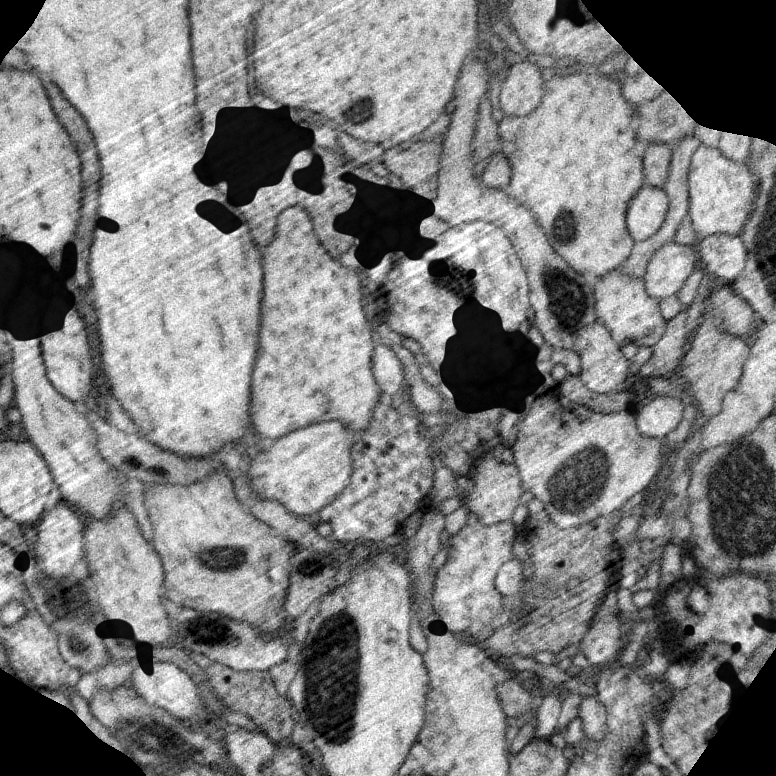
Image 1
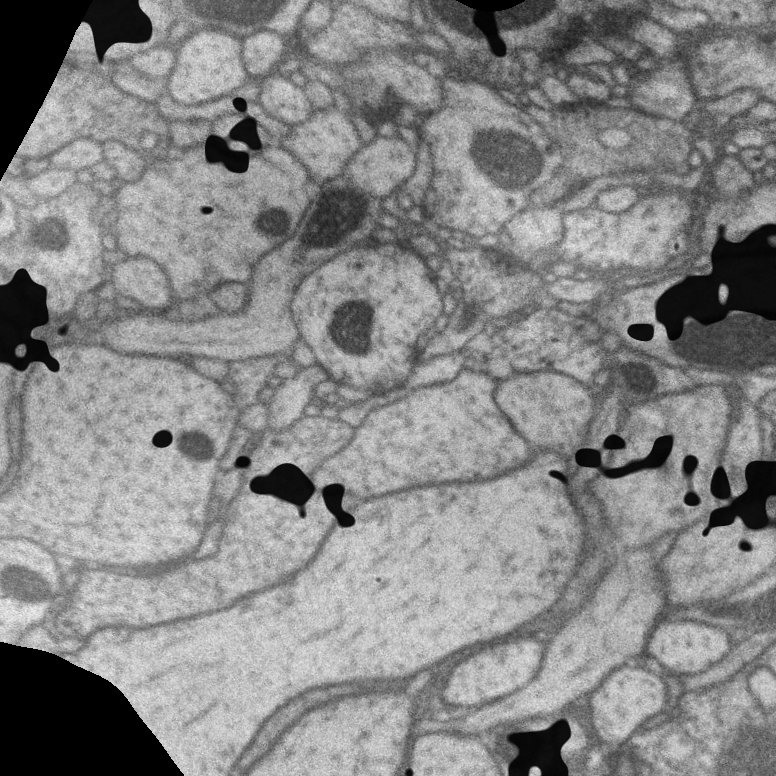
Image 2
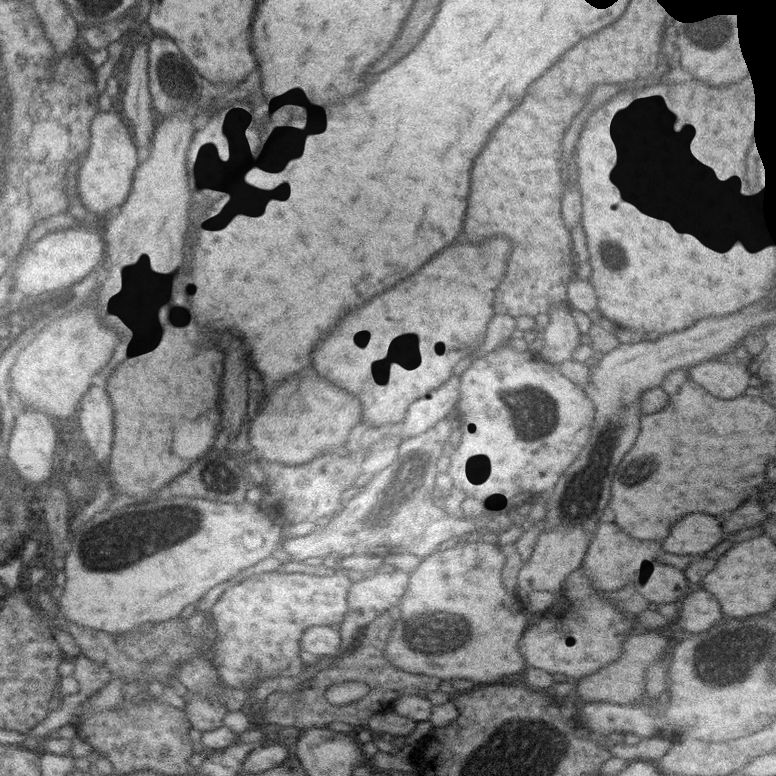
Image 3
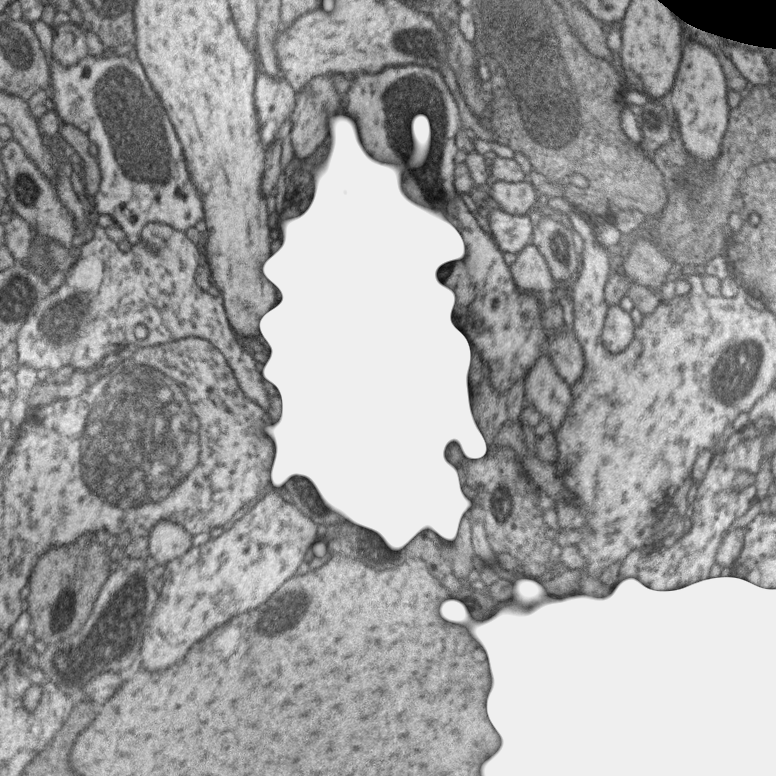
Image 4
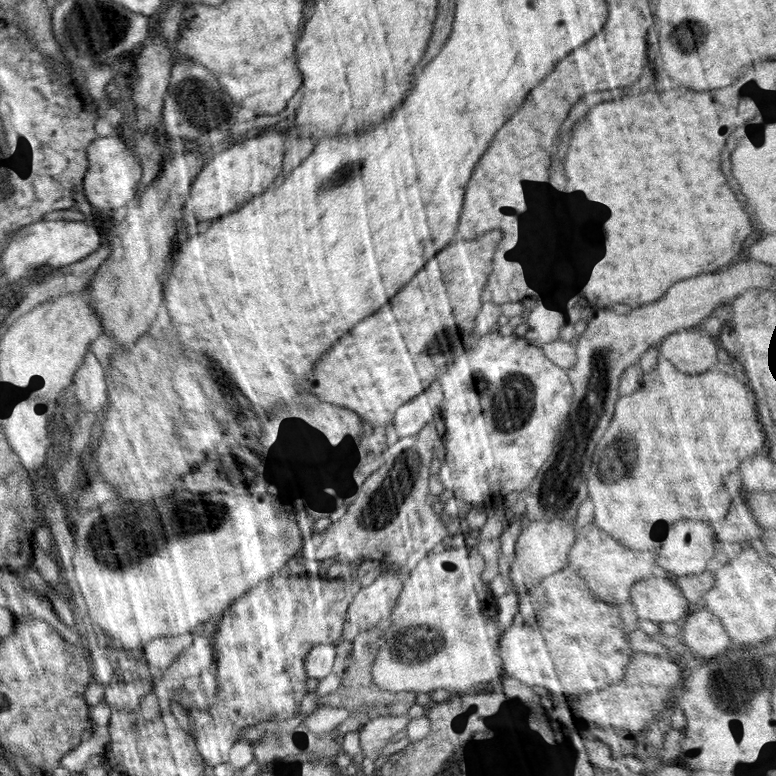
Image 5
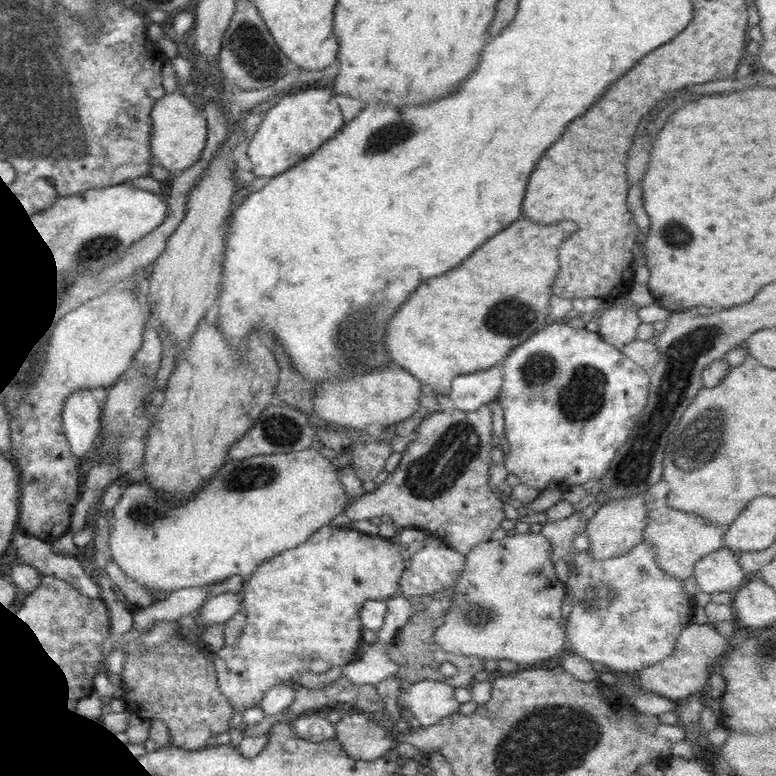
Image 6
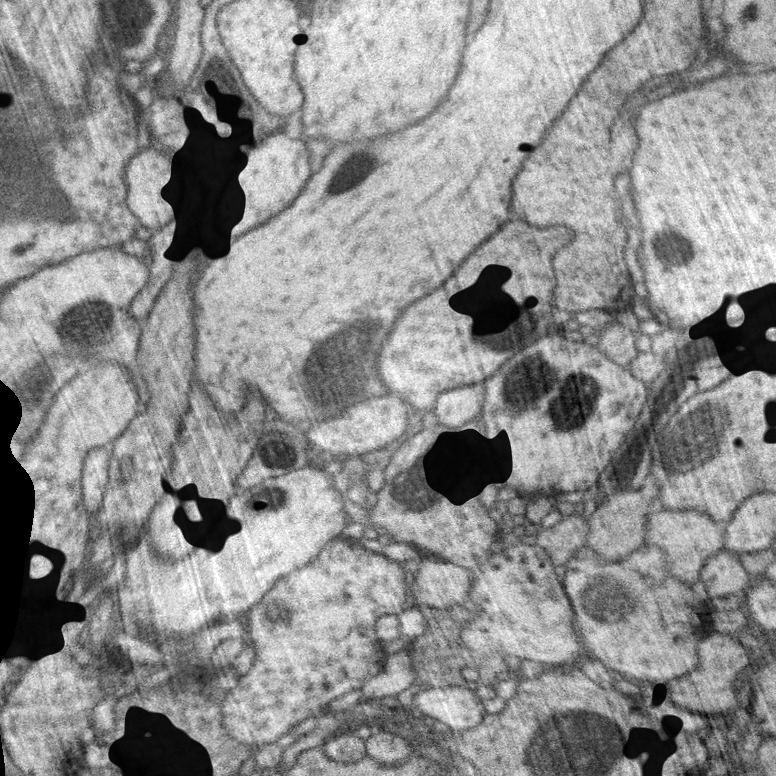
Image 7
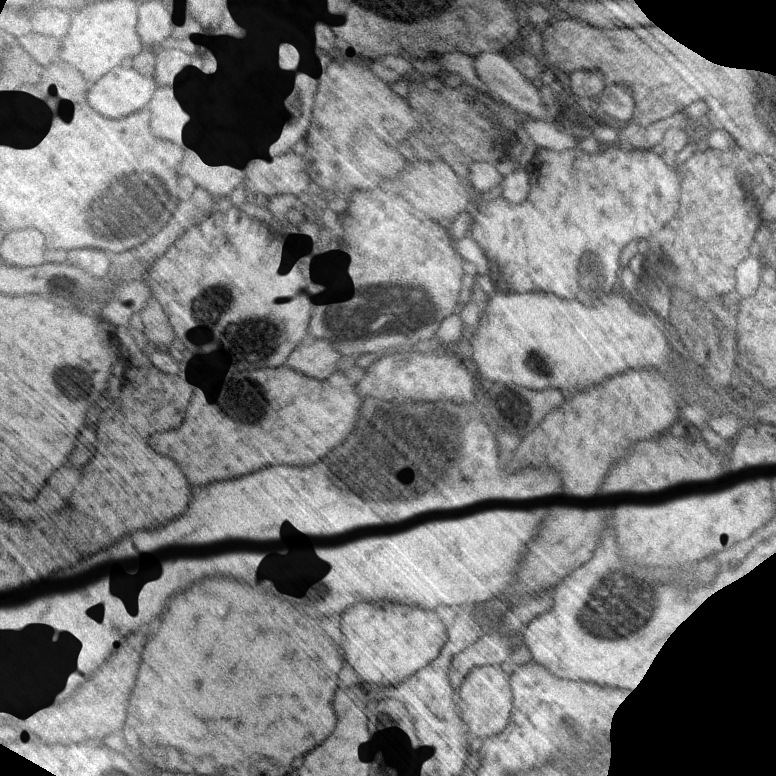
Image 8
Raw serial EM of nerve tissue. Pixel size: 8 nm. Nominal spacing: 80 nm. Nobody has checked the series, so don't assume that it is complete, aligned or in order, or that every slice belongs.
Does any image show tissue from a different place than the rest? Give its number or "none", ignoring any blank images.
4

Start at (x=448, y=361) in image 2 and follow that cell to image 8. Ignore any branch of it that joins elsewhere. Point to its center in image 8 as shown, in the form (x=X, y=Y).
(x=314, y=357)

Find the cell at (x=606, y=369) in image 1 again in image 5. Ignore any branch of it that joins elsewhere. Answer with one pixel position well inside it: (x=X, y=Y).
(x=543, y=548)

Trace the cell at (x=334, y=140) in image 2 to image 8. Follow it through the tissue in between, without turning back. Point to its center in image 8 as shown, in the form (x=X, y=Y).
(x=174, y=113)

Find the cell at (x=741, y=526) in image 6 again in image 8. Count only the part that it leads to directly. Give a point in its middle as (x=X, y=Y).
(x=117, y=93)

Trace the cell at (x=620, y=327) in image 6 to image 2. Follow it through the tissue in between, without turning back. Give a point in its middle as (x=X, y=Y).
(x=293, y=394)

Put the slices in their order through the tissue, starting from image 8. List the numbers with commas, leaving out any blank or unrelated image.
8, 7, 6, 5, 3, 2, 1

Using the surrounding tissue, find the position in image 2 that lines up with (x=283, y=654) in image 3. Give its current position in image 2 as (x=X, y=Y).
(x=650, y=192)

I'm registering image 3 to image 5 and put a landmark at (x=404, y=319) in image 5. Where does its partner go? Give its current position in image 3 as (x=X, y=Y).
(x=429, y=305)

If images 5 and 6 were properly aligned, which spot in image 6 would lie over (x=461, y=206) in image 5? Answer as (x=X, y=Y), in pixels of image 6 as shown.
(x=521, y=189)

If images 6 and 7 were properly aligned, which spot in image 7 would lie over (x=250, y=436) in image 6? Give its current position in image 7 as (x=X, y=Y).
(x=245, y=465)

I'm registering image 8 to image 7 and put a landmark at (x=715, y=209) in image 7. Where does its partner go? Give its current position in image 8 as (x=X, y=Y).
(x=14, y=392)

